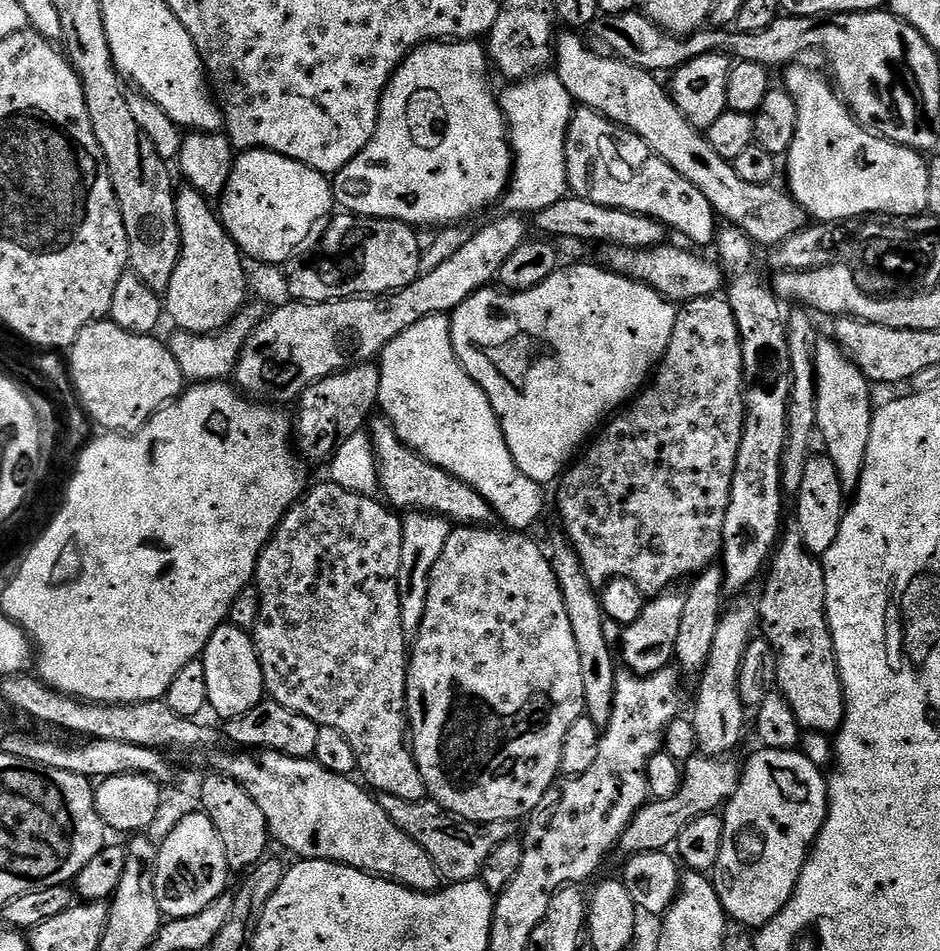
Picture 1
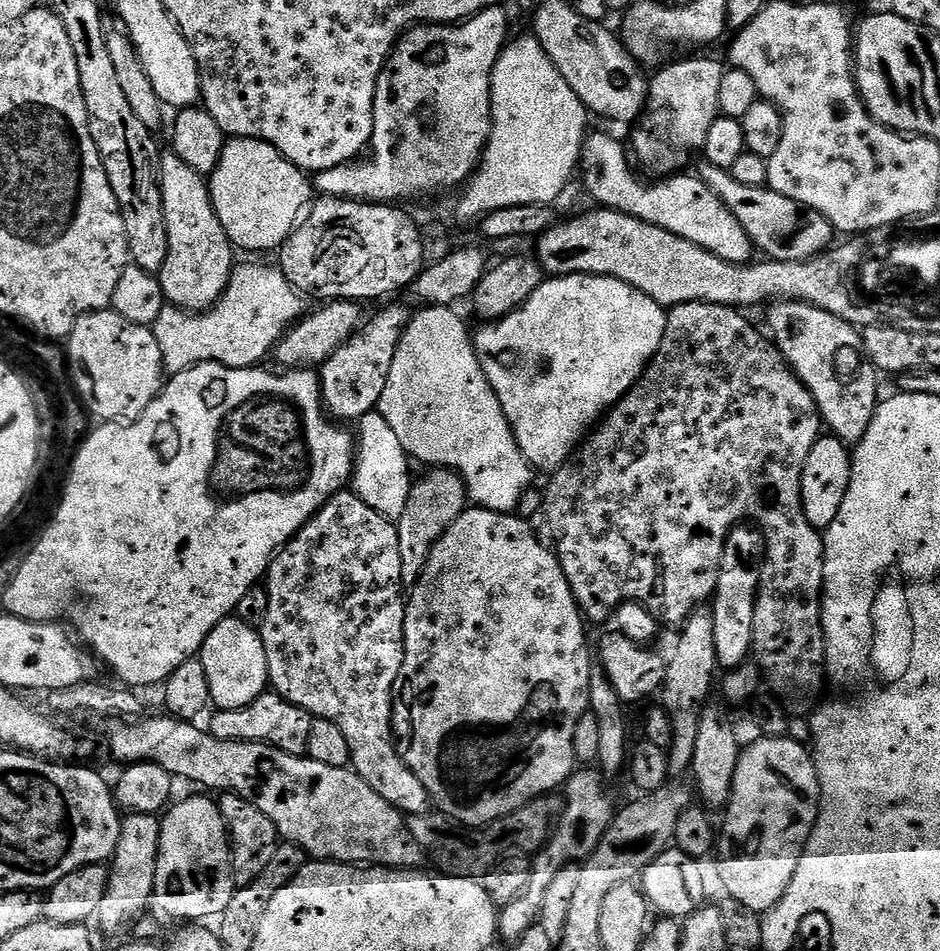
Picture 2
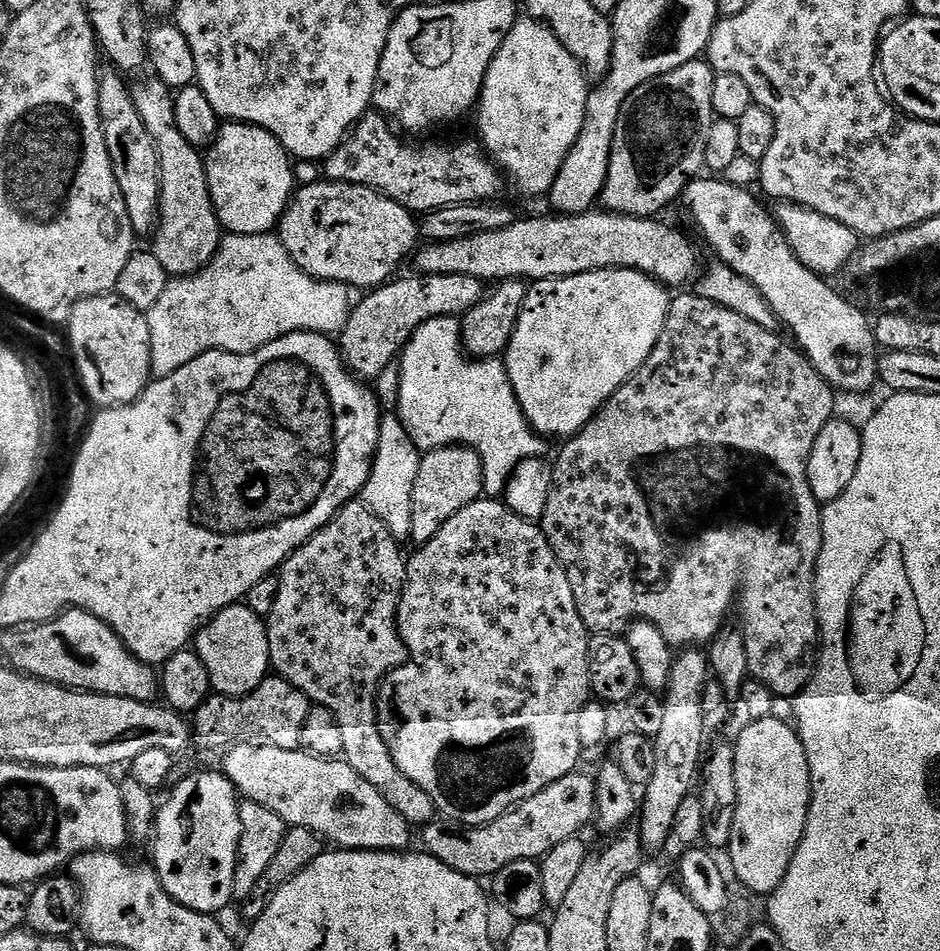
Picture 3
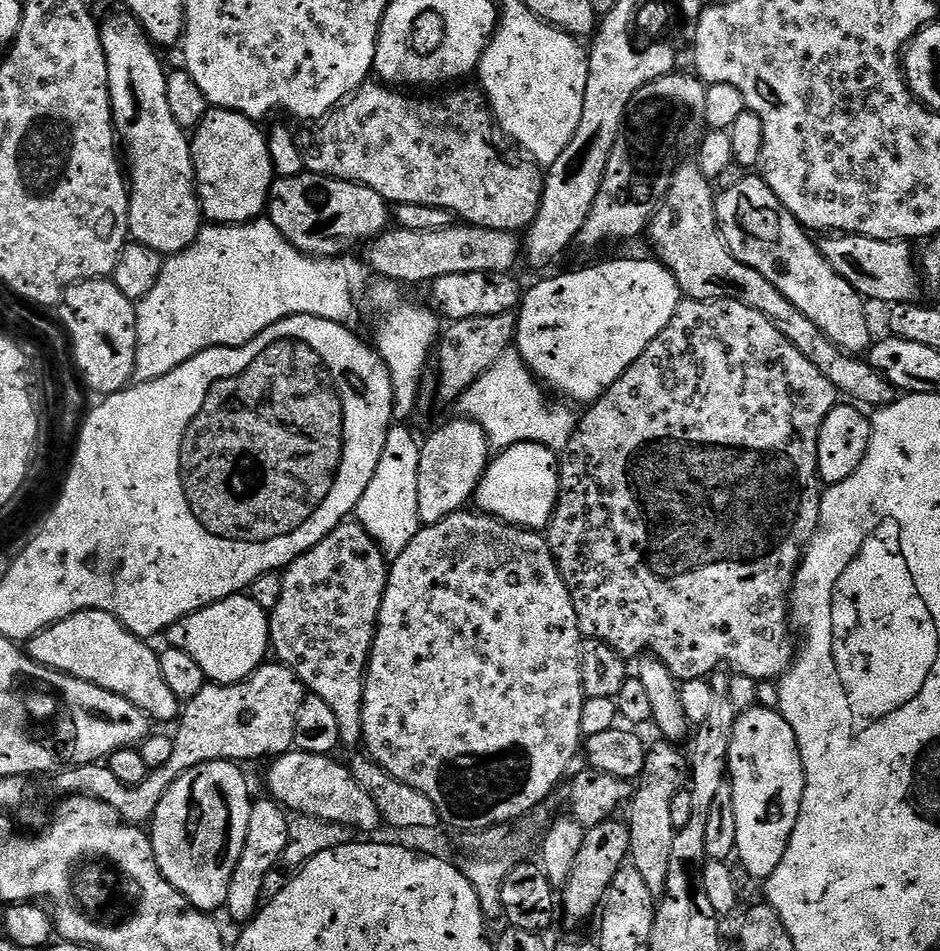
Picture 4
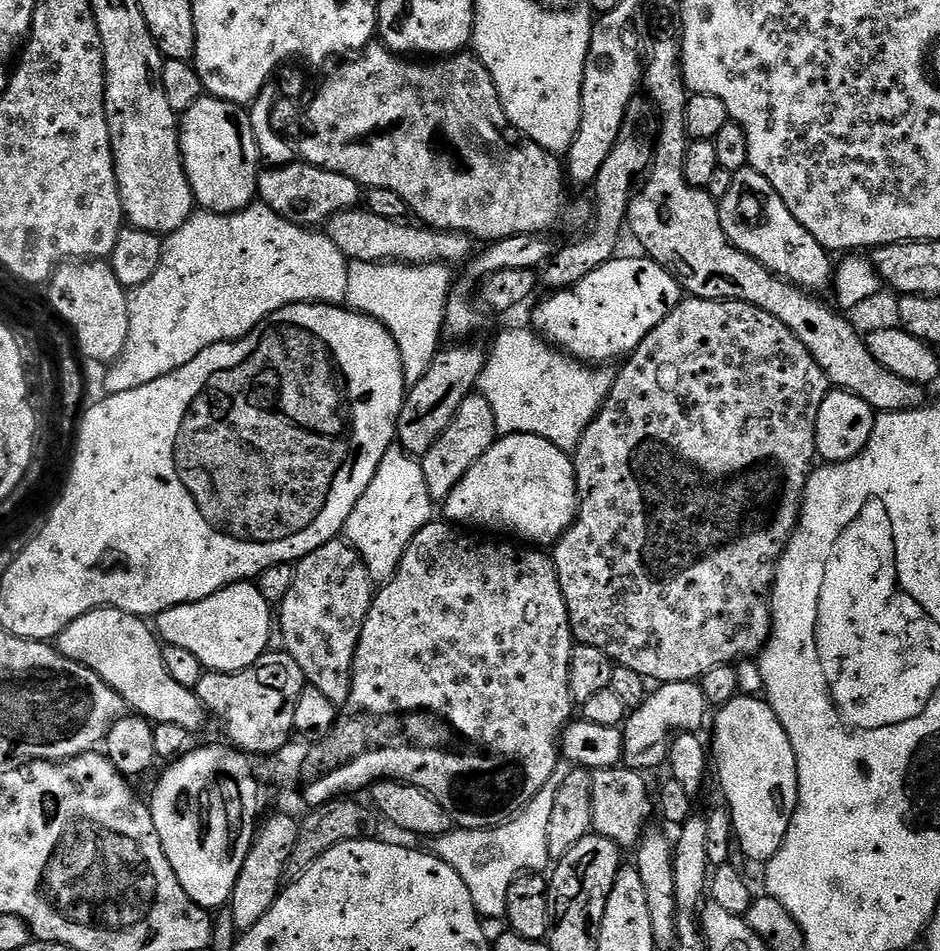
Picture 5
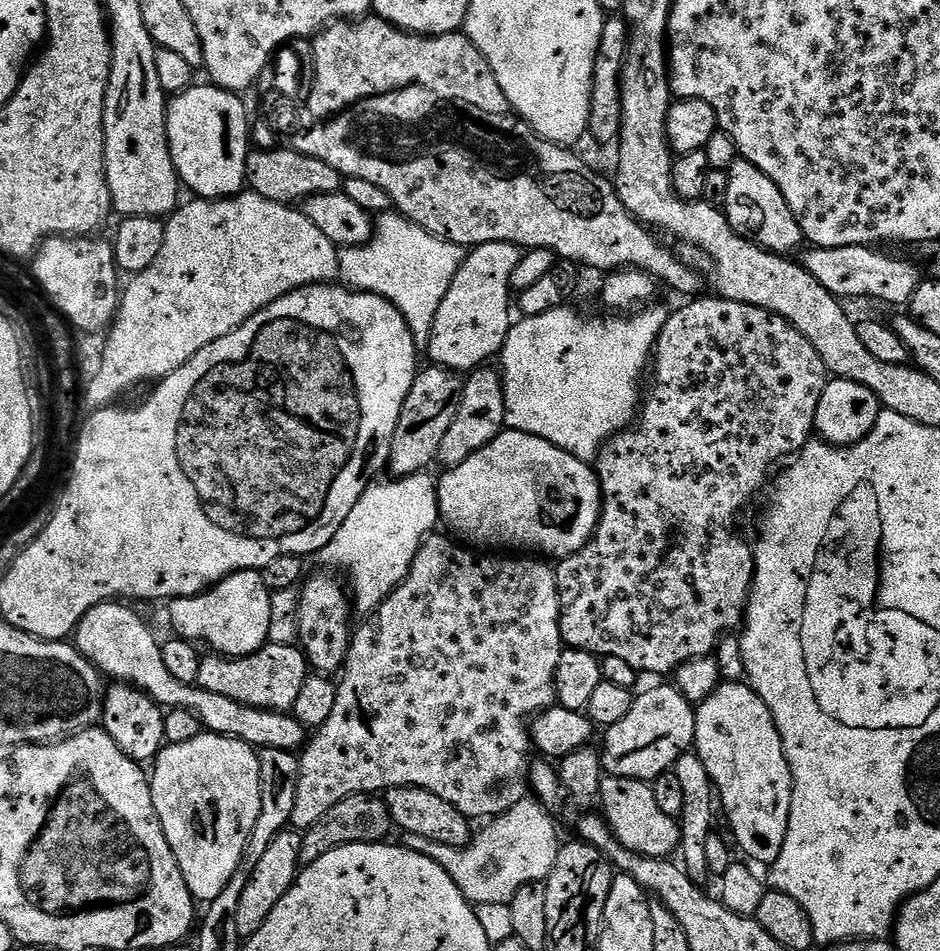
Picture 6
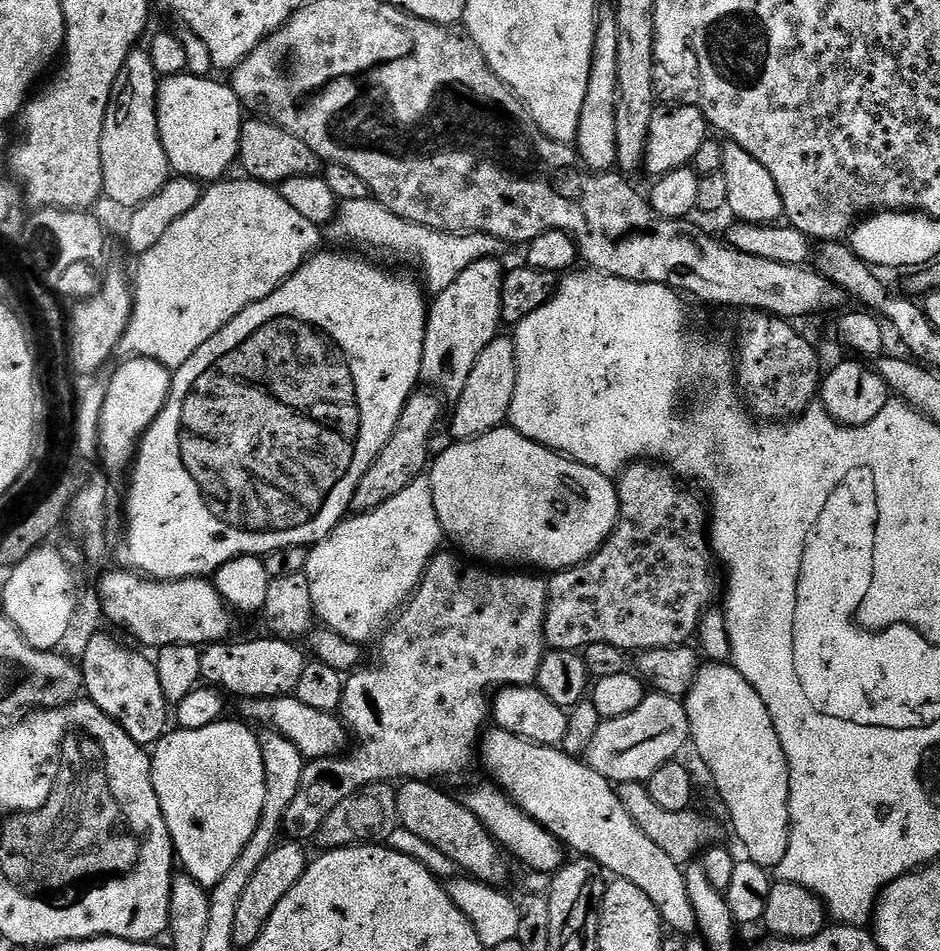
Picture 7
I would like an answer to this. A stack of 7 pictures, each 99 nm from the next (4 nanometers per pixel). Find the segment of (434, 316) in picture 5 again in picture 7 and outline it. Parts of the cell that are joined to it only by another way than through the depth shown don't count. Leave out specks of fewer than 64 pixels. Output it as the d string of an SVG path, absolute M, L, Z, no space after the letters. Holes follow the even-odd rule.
M375 198L362 202L341 203L337 207L335 218L327 225L326 240L327 243L329 240L332 243L329 245L332 246L353 244L354 247L361 248L356 250L371 254L373 257L393 256L394 259L405 260L408 264L420 263L420 268L424 271L423 287L432 294L439 294L442 290L446 290L446 287L450 286L467 266L480 260L501 257L504 248L506 249L505 241L496 239L490 234L443 232L415 224L406 218L398 218L398 214L386 210L386 206L382 206Z

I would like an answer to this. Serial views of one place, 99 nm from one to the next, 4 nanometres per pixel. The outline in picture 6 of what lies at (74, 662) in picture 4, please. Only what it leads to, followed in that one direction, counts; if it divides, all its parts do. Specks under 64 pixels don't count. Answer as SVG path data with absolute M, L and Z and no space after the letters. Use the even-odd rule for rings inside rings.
M105 602L94 606L80 619L74 633L74 647L92 661L105 677L113 676L113 681L131 684L133 688L145 692L161 708L184 708L193 712L207 731L241 740L257 750L277 748L296 752L303 749L306 729L295 716L246 706L242 702L234 702L234 698L226 698L226 694L214 694L196 684L178 682L178 678L166 670L160 646L161 641L156 640L147 622L124 602Z

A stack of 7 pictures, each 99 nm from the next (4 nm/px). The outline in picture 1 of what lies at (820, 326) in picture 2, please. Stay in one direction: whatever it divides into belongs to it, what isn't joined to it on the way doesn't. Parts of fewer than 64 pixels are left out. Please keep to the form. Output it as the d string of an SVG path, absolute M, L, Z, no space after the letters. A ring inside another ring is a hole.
M817 339L812 353L816 367L816 405L818 418L816 430L819 439L824 439L823 451L834 462L838 478L845 493L855 493L862 478L862 466L866 462L866 446L870 446L870 426L872 425L873 385L862 374L860 367L854 363L835 339Z

